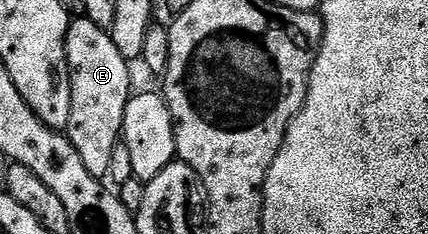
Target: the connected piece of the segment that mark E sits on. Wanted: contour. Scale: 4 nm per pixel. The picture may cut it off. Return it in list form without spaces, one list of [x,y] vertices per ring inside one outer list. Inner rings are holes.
[[[86,16],[77,17],[69,24],[66,35],[68,72],[72,74],[72,114],[66,135],[74,143],[74,151],[78,151],[86,171],[104,179],[110,171],[110,159],[114,159],[114,147],[122,141],[131,71],[122,51],[114,47],[111,32],[98,27],[98,23],[90,23]]]

